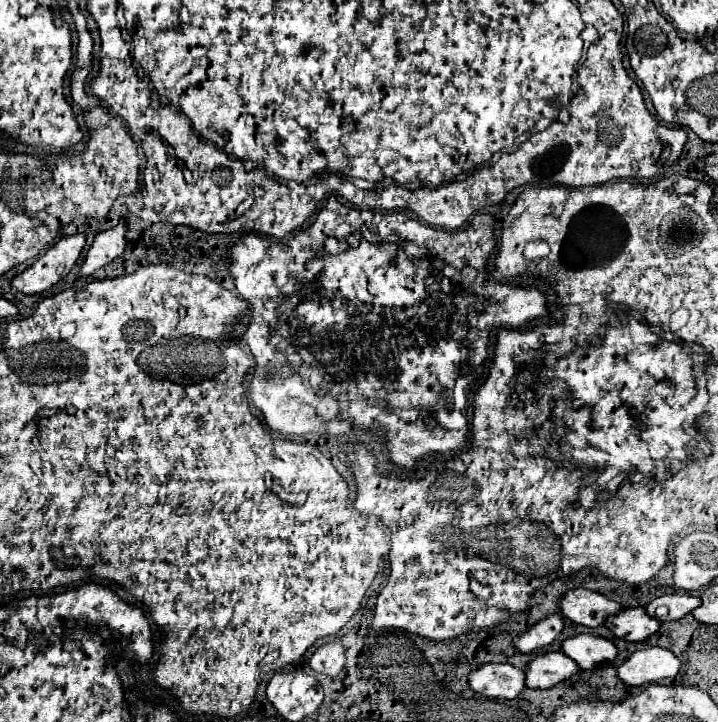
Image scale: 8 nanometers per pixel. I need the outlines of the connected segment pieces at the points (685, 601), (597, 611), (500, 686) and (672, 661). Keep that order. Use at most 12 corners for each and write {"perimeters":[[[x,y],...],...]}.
{"perimeters":[[[662,595],[646,605],[658,621],[676,621],[698,605],[694,595]],[[570,589],[558,603],[562,617],[598,627],[622,607],[588,589]],[[484,663],[468,673],[474,691],[514,699],[524,671],[510,663]],[[662,647],[634,651],[618,677],[632,687],[674,679],[678,657]]]}

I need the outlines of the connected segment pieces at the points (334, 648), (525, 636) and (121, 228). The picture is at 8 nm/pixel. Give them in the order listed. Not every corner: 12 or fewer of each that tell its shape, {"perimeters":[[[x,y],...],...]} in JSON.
{"perimeters":[[[342,643],[320,645],[310,657],[316,673],[336,677],[344,667]],[[552,613],[512,641],[520,653],[550,645],[562,631],[562,617]],[[126,221],[98,233],[80,265],[88,277],[120,257]]]}

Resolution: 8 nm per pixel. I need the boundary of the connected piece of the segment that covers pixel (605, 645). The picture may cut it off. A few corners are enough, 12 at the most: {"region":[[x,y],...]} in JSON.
{"region":[[580,633],[562,641],[562,653],[580,669],[616,657],[604,637]]}

